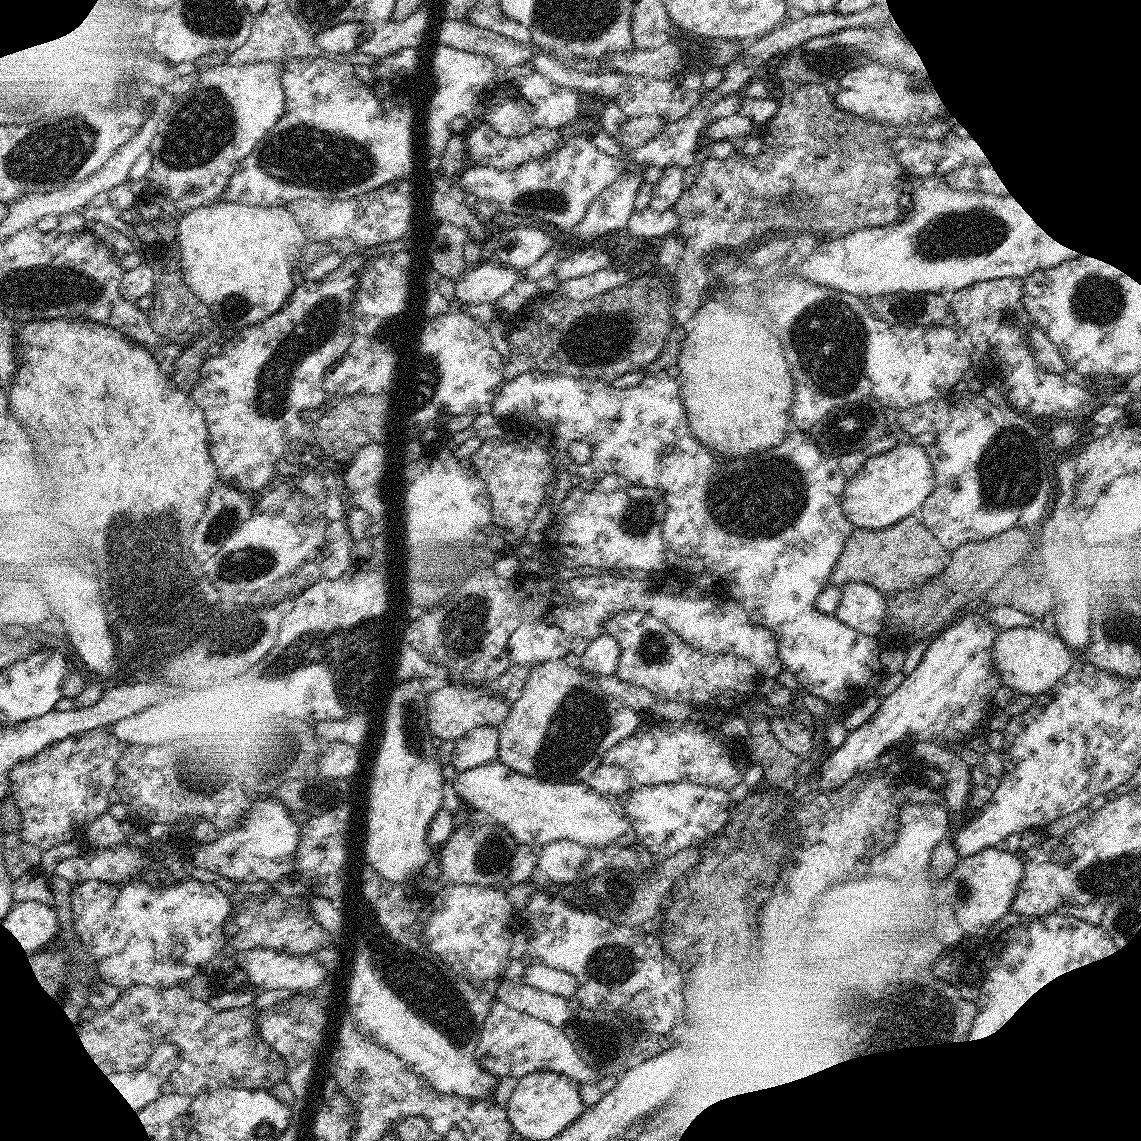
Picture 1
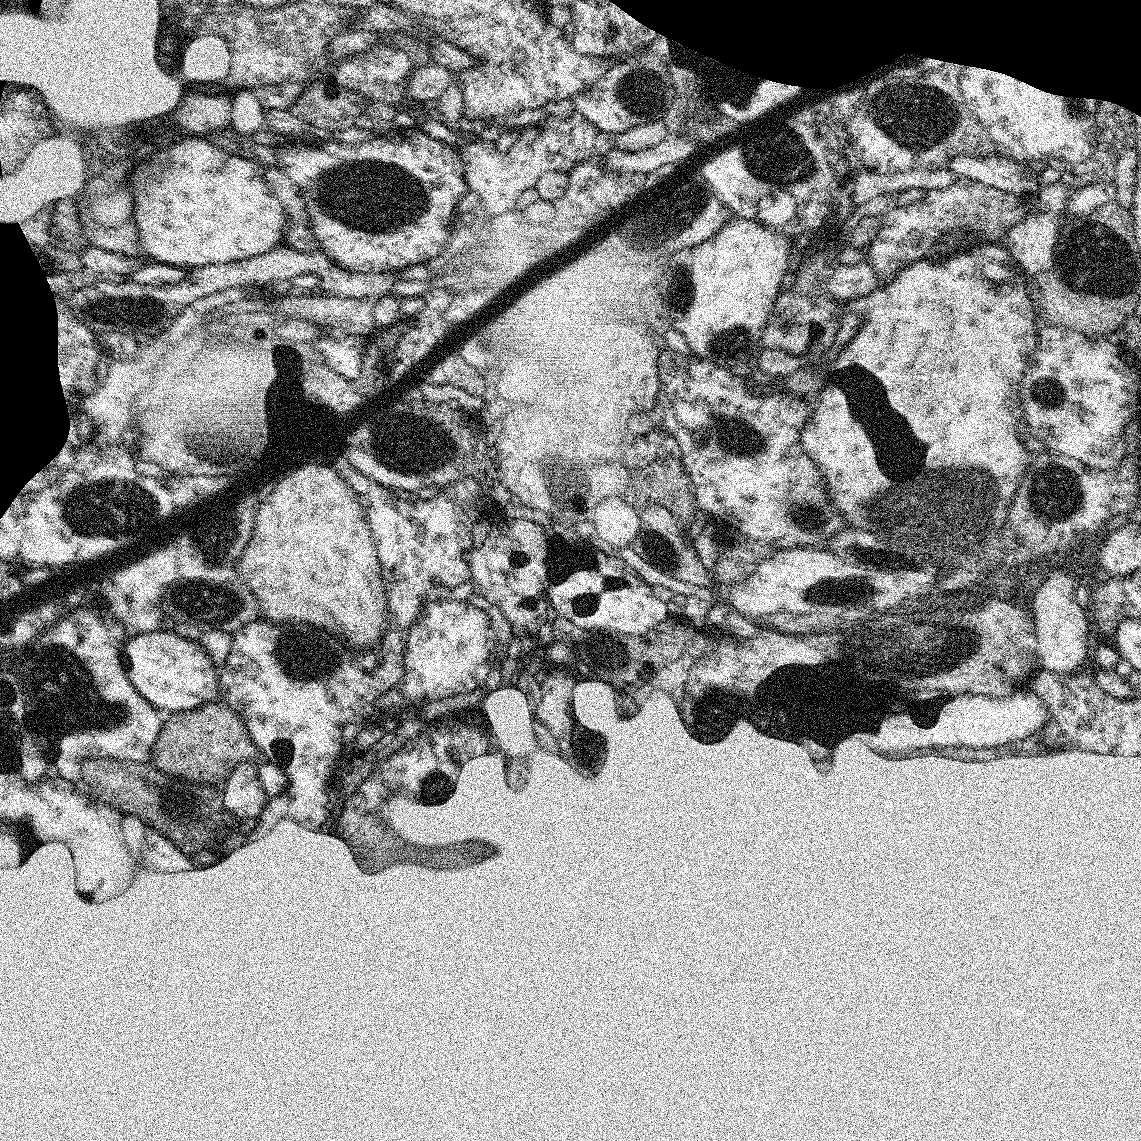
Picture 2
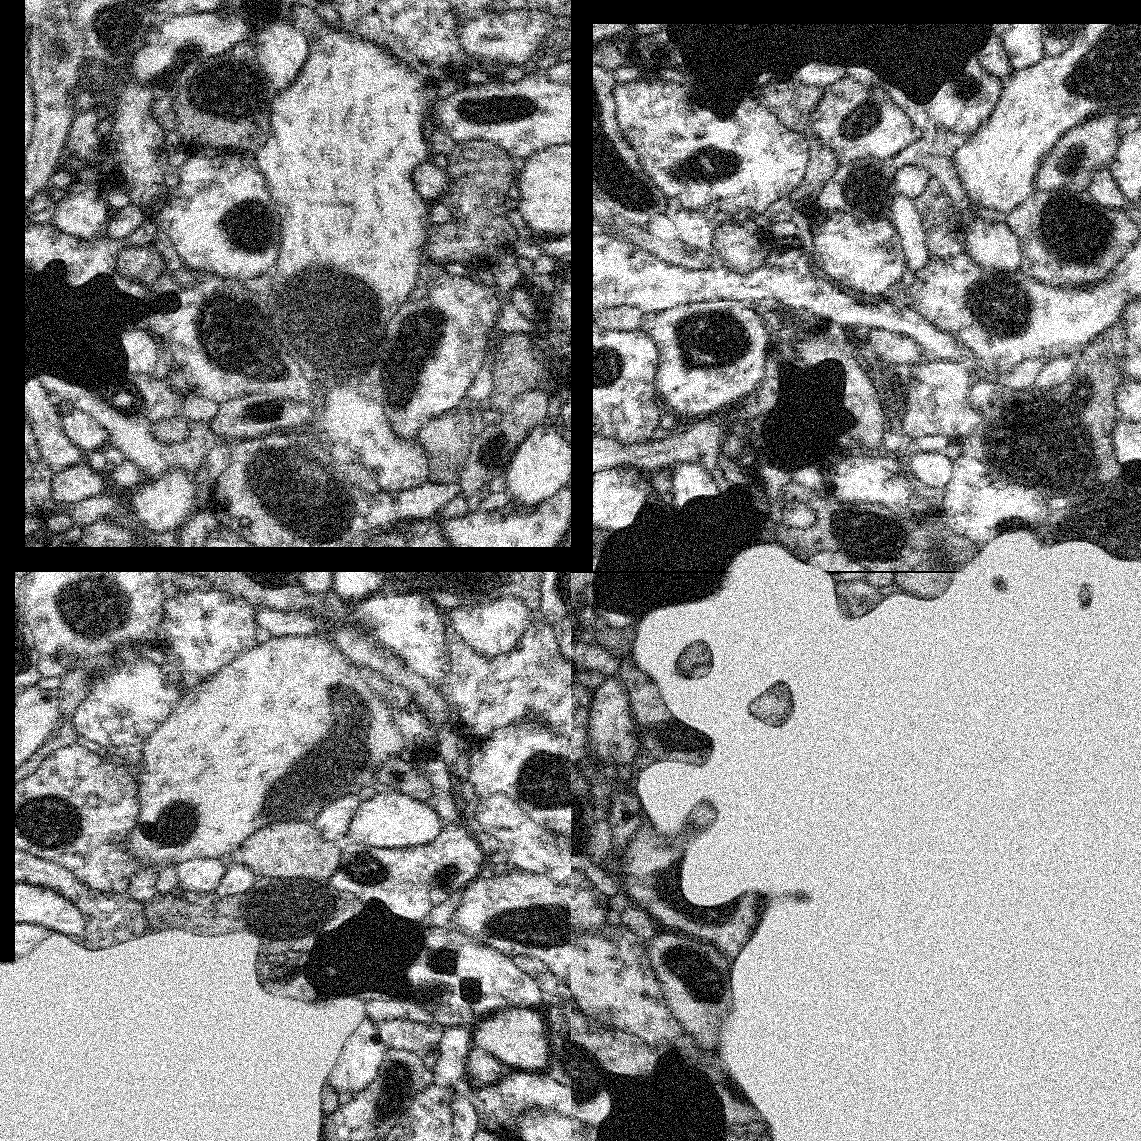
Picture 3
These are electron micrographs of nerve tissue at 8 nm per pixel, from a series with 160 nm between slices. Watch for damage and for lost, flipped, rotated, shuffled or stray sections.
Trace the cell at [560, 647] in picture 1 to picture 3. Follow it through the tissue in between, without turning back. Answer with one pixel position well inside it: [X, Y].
[1132, 170]

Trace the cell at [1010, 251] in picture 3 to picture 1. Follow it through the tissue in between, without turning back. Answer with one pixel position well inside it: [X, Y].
[480, 745]

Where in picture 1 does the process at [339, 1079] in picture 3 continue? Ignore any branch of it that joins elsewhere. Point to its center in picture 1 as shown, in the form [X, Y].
[1027, 660]

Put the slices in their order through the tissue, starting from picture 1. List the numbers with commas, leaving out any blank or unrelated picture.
1, 2, 3

